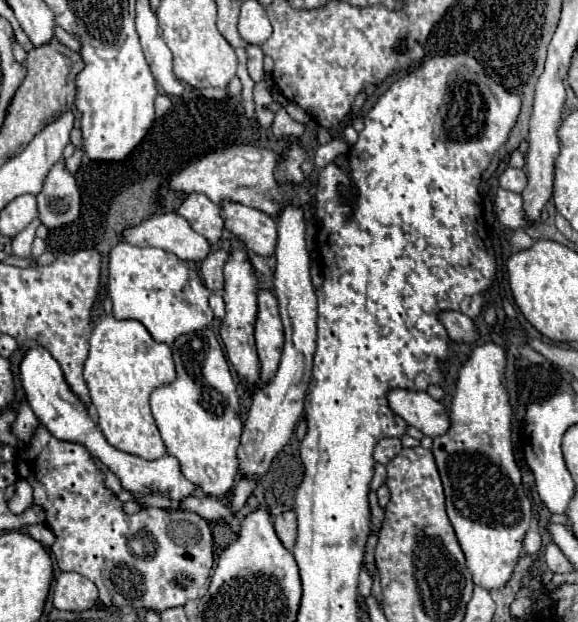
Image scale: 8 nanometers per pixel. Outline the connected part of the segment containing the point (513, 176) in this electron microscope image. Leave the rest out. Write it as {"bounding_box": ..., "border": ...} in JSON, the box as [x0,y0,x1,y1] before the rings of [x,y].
{"bounding_box":[499,166,527,194],"border":[[[507,166],[505,172],[499,176],[499,186],[505,188],[505,190],[511,190],[511,192],[519,194],[527,186],[527,174],[523,170]]]}

